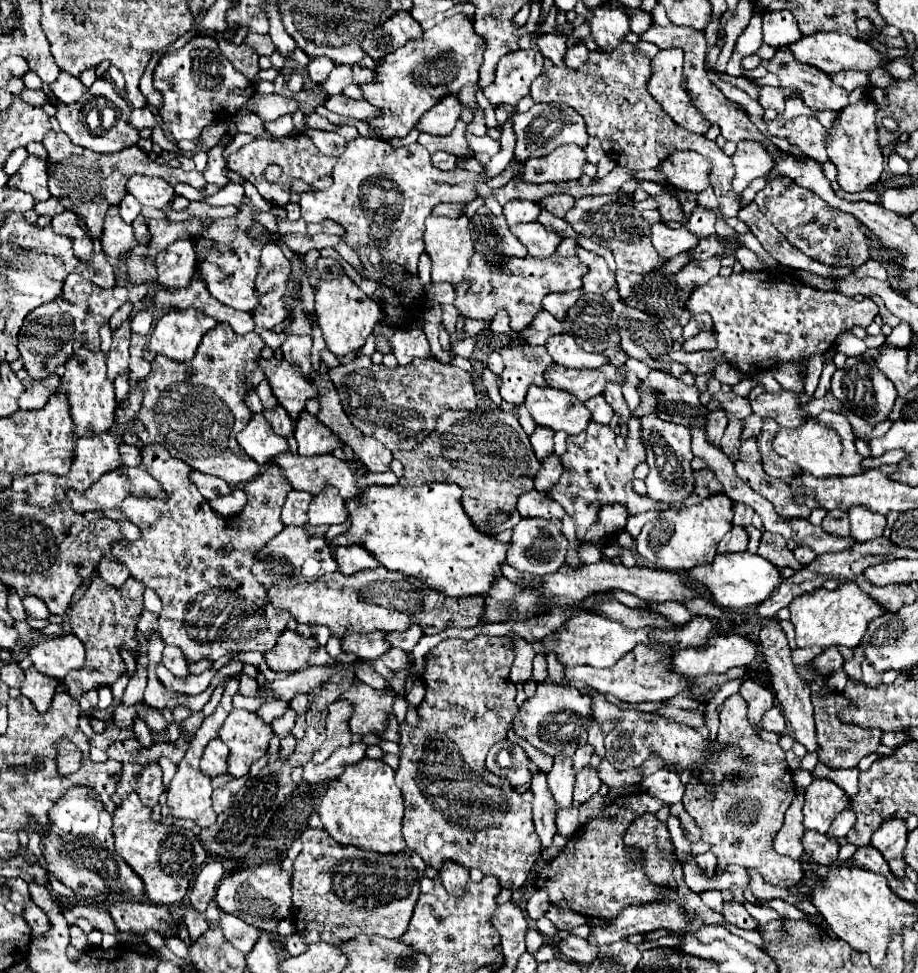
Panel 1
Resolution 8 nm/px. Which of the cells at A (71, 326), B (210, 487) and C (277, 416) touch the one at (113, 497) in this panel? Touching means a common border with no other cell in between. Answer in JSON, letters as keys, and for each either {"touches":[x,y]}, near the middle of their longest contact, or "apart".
{"A":"apart","B":"apart","C":"apart"}

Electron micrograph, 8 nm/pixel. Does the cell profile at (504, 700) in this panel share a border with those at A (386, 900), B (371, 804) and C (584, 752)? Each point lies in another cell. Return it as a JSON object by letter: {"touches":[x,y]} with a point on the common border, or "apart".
{"A":{"touches":[417,855]},"B":{"touches":[403,809]},"C":"apart"}

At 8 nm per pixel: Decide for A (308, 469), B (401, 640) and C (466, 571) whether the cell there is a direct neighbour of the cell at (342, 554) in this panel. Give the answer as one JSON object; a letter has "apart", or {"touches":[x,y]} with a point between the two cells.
{"A":"apart","B":"apart","C":{"touches":[366,550]}}

